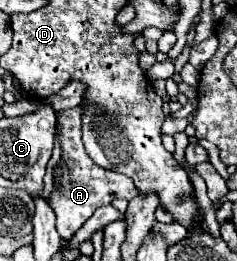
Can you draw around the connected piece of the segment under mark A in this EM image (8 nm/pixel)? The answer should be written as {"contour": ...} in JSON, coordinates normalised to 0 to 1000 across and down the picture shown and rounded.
{"contour":[[[350,406],[241,429],[241,483],[257,506],[257,559],[266,559],[266,598],[257,598],[266,674],[249,690],[249,720],[232,720],[215,736],[207,782],[215,782],[224,812],[241,820],[241,889],[274,920],[300,912],[409,797],[451,789],[494,759],[553,766],[578,751],[578,720],[561,720],[561,697],[544,674],[418,644],[367,598],[350,544],[342,544],[342,437],[350,437]]]}

